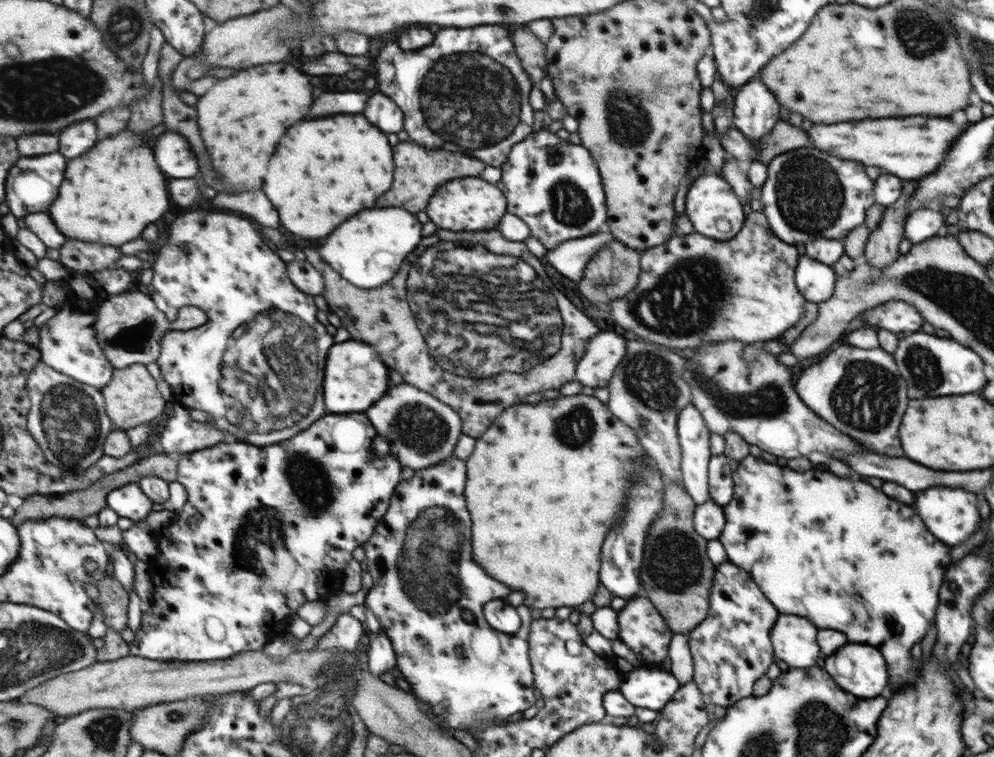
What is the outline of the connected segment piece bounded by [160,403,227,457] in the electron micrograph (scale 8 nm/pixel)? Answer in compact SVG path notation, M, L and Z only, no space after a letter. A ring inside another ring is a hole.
M175 403L174 412L160 436L160 444L165 453L180 457L183 453L192 453L226 442L225 432L219 432L219 428L213 424L193 420L191 412L185 406Z

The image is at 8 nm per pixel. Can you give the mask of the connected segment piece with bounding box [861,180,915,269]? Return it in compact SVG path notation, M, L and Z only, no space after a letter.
M903 180L903 183L899 200L893 205L884 207L879 223L868 231L868 237L864 244L864 253L861 259L878 269L890 265L900 254L897 251L897 244L901 242L904 220L908 215L906 203L915 188L913 180Z

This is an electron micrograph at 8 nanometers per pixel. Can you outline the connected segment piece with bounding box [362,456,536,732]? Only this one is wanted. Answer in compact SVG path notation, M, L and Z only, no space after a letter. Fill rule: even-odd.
M448 457L445 461L439 462L427 469L415 470L415 474L407 480L403 480L403 486L399 486L399 494L395 494L395 498L391 499L391 510L387 510L387 518L383 518L383 522L378 522L374 535L366 541L362 548L365 554L365 566L367 572L371 575L372 585L366 590L362 605L369 609L369 612L375 616L387 638L396 656L396 668L399 670L403 679L411 687L411 694L419 701L423 701L430 706L432 713L439 715L441 723L439 726L464 730L468 732L471 727L477 725L499 725L504 724L507 716L515 714L515 712L524 711L529 706L533 706L536 698L533 698L533 690L531 690L531 669L529 666L529 628L532 621L529 615L529 609L525 606L516 607L516 613L520 618L520 627L513 633L507 634L503 631L495 630L490 627L482 613L482 606L490 600L505 600L509 594L510 587L505 586L502 582L493 580L491 576L485 574L483 568L479 568L473 560L471 560L471 532L469 532L469 512L465 508L465 486L466 486L466 462L462 459ZM460 608L469 610L472 614L472 621L462 620Z

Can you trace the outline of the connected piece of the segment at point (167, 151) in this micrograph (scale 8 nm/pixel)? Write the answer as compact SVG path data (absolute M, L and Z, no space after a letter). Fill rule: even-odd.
M163 134L157 142L157 158L161 170L171 178L193 178L199 172L199 160L197 154L191 150L191 144L185 136L175 134Z

